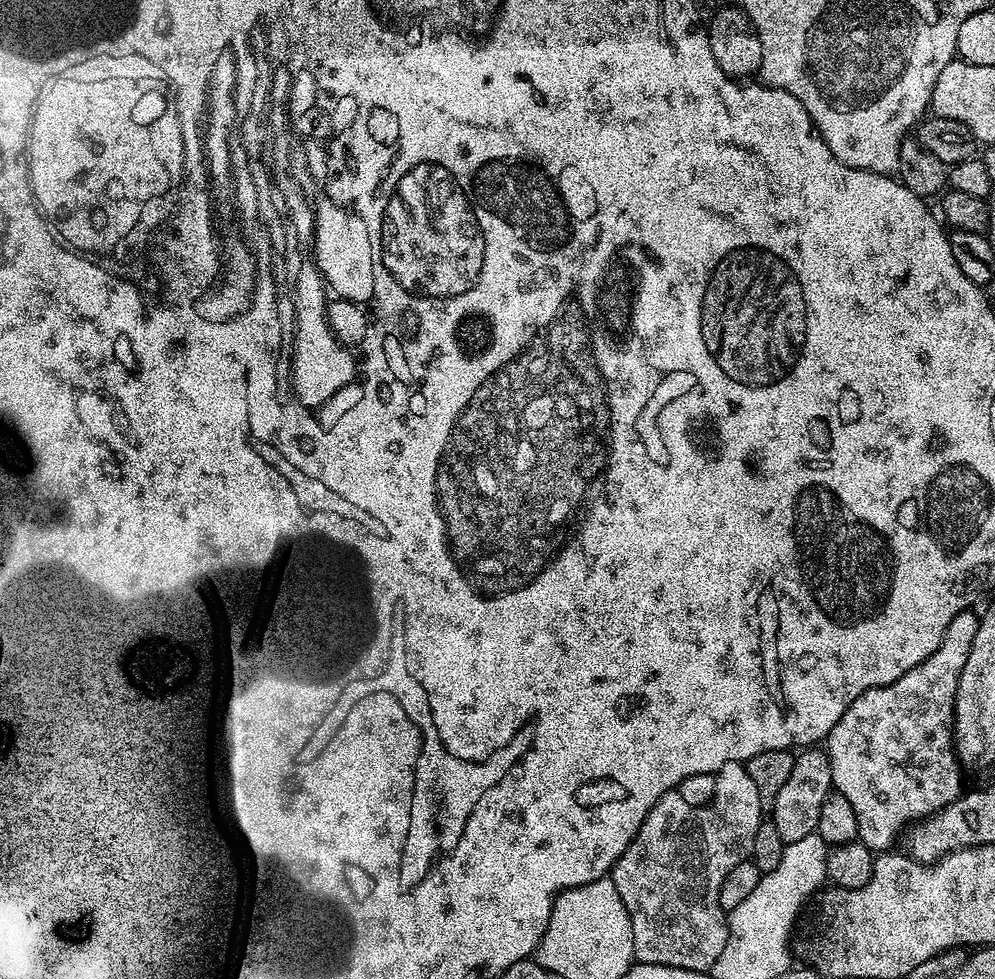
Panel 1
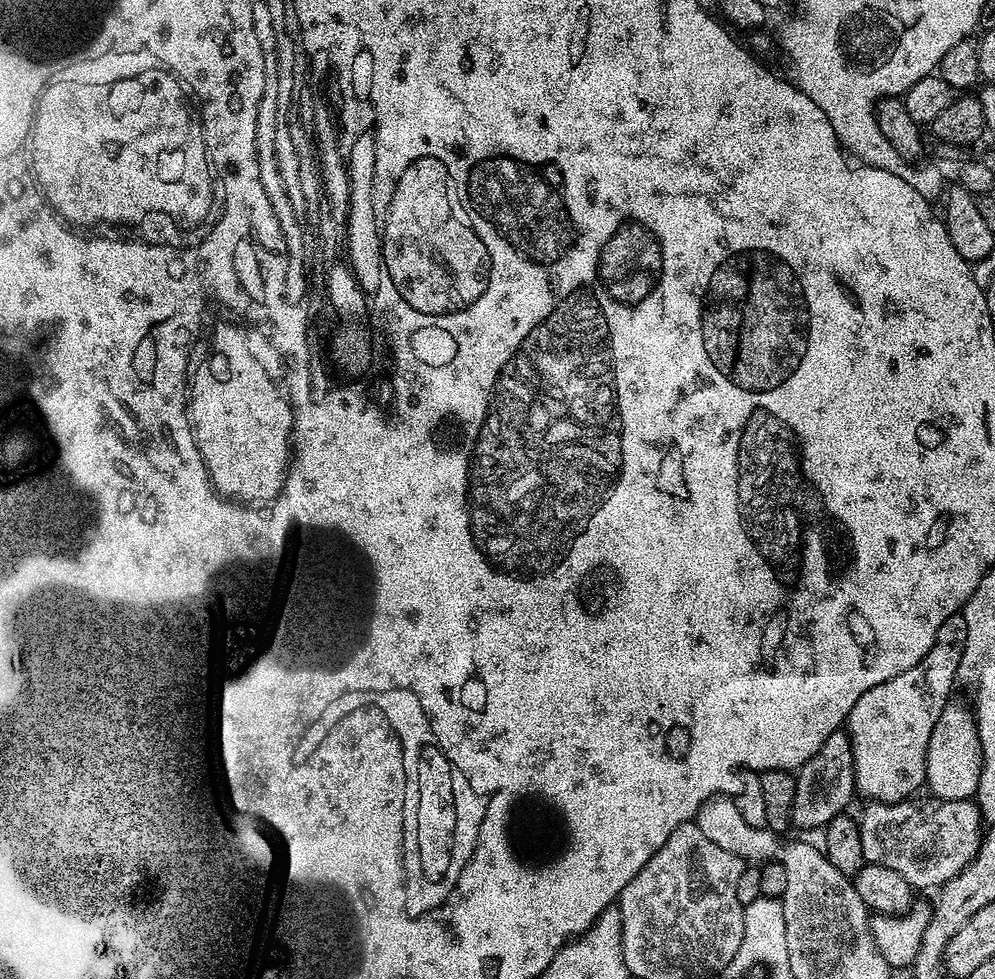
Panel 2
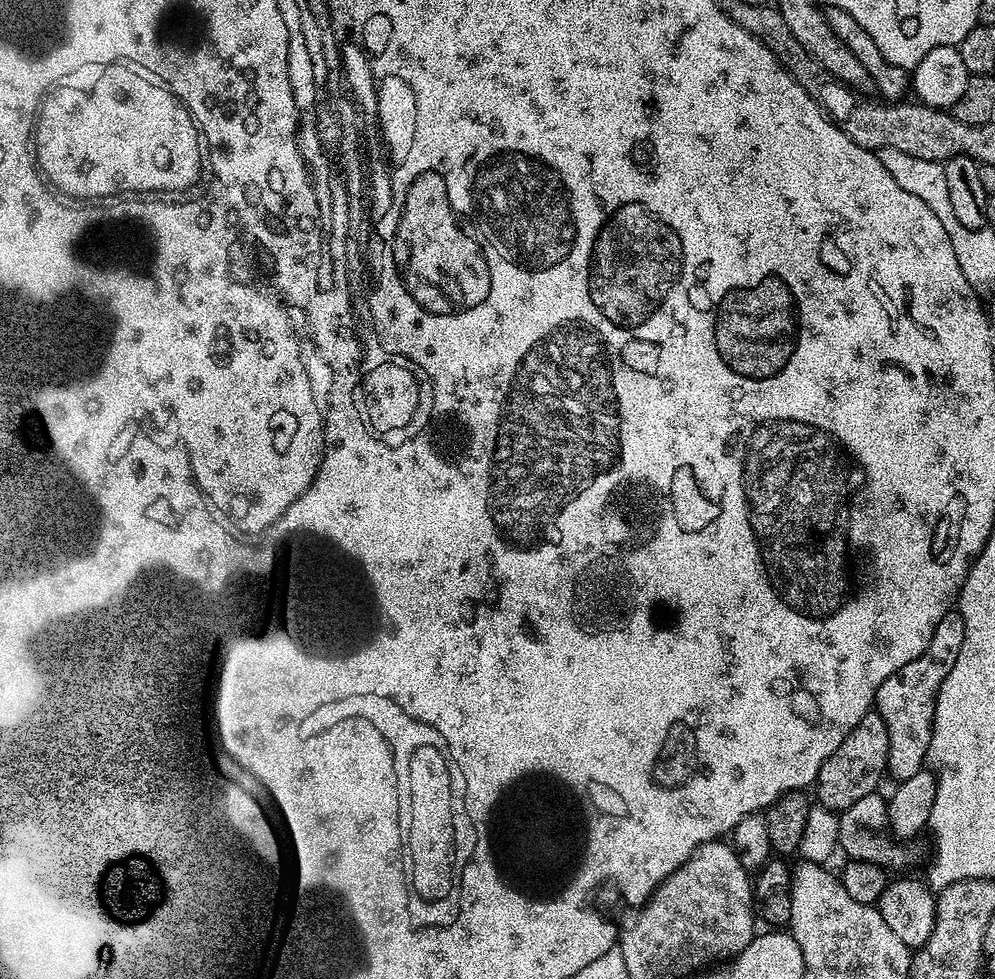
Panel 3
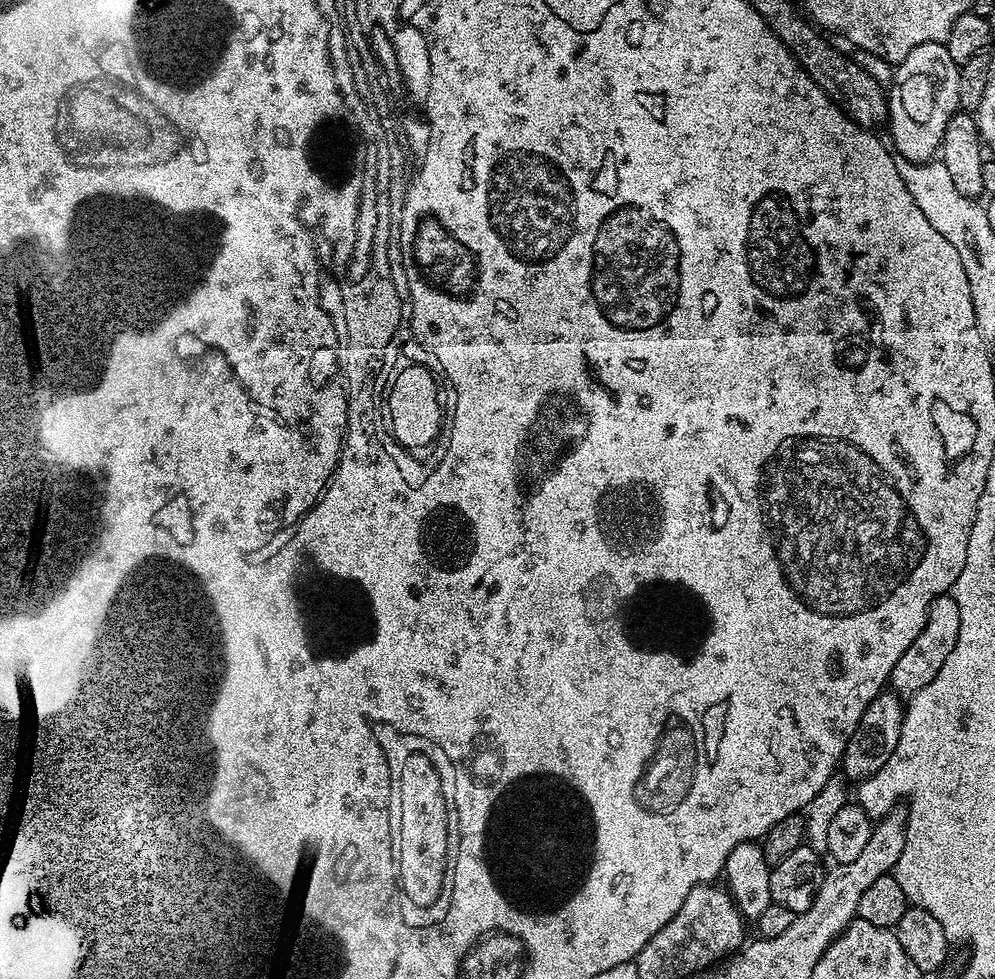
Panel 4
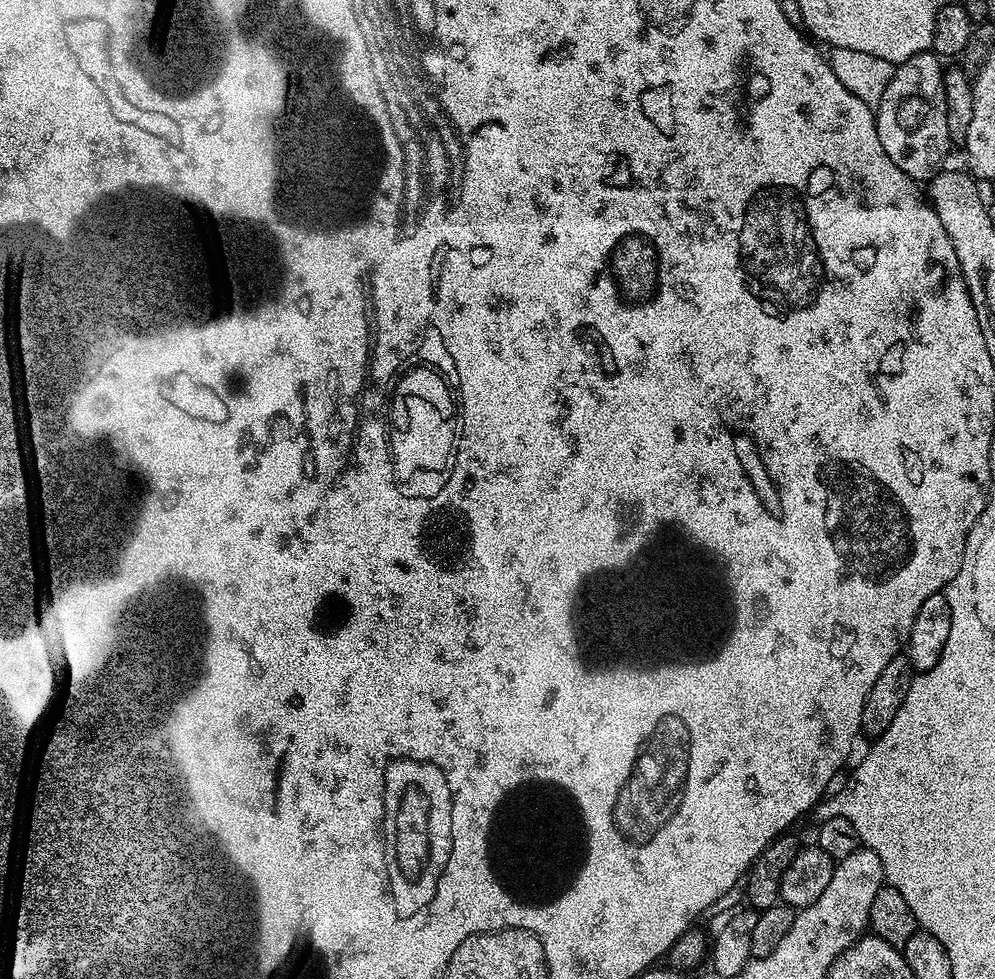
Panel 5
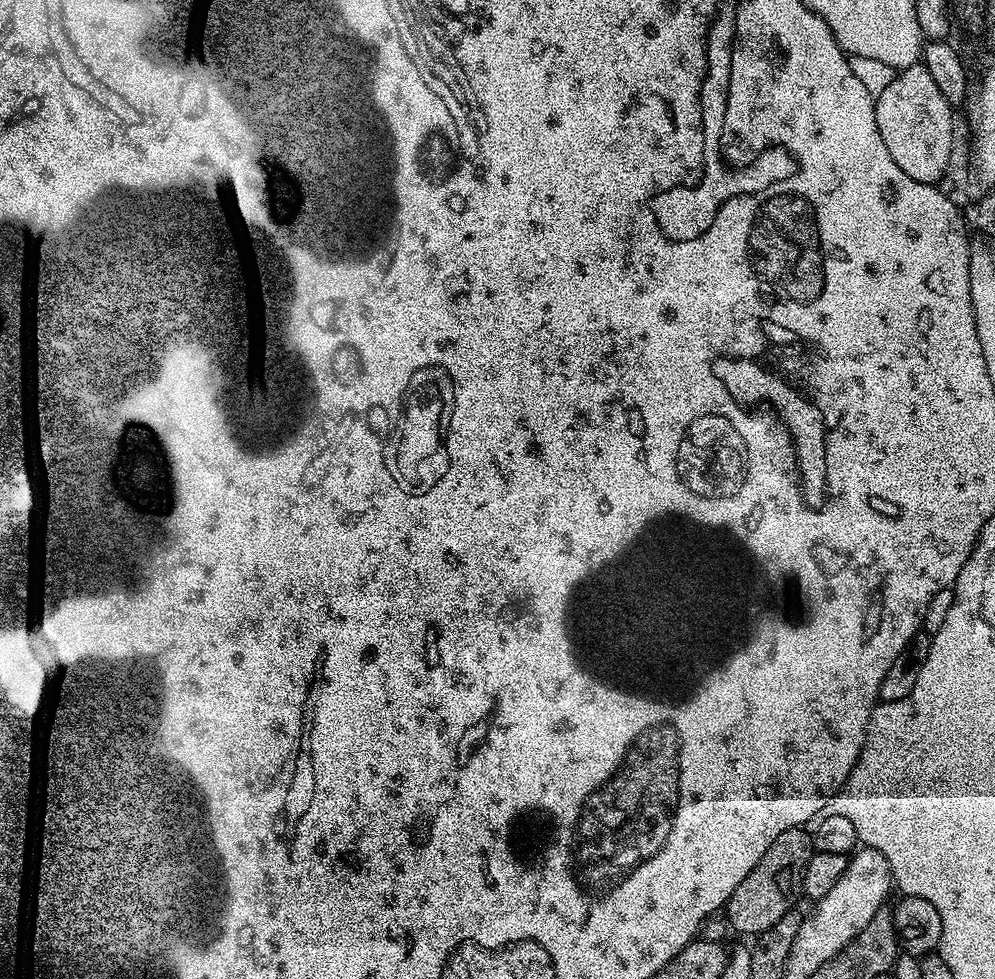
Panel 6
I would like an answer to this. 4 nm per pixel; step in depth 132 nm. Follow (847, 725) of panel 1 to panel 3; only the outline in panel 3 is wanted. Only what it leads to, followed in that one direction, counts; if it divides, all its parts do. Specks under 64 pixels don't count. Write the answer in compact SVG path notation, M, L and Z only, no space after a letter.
M958 610L947 612L942 618L942 622L938 622L938 626L934 626L934 638L930 638L930 646L926 646L926 650L922 650L922 654L918 654L918 658L914 658L914 662L906 662L906 666L894 670L894 674L890 674L886 678L886 682L882 682L882 686L878 686L874 710L886 726L888 735L886 772L889 777L893 776L893 781L899 782L910 778L925 767L932 737L932 723L934 722L938 690L942 686L946 674L950 674L951 668L954 667L954 662L958 659L958 650L962 650L964 639L966 639L966 626L962 622L962 614Z

